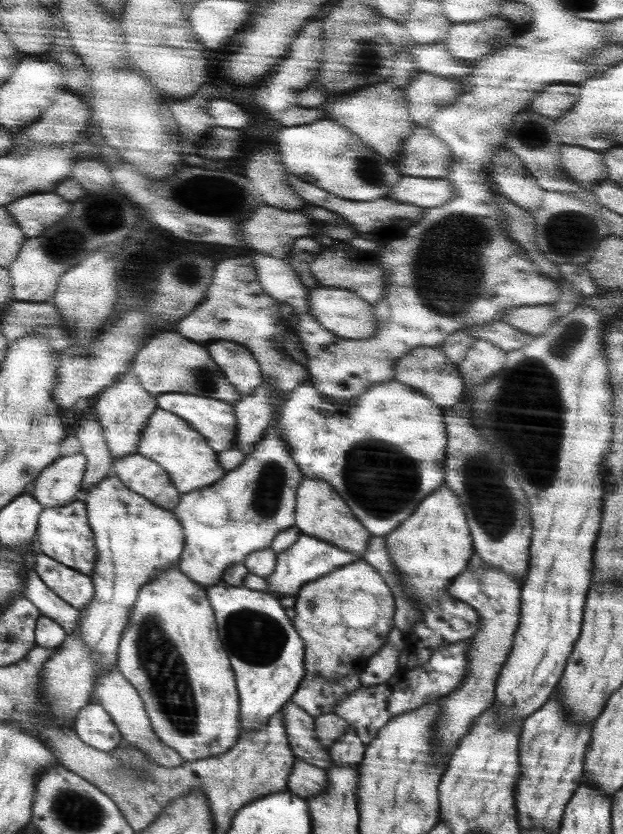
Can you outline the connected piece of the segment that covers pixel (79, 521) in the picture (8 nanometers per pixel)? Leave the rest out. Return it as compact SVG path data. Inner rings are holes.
M81 498L66 506L45 509L41 518L38 545L40 551L53 556L56 560L94 576L101 553L98 552L97 535L90 522L87 502Z

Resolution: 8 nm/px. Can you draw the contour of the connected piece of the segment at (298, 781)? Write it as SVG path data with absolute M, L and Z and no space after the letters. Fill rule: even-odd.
M297 759L293 764L293 772L289 776L288 790L309 800L326 792L328 788L328 773L318 766L314 766Z

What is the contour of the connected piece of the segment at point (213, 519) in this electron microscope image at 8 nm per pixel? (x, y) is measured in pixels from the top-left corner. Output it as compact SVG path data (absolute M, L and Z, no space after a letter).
M272 383L269 386L274 390L278 412L265 438L253 447L236 470L226 474L226 478L202 492L182 494L182 502L174 510L185 525L188 537L185 554L178 565L186 576L206 588L222 583L230 567L245 562L254 551L271 547L278 534L295 526L294 502L303 472L293 459L293 448L281 436L280 414L287 395Z

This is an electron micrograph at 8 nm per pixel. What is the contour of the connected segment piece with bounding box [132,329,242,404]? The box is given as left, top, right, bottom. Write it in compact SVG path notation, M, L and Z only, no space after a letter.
M176 329L139 347L138 360L135 360L132 372L136 373L146 390L161 397L169 392L198 393L199 395L217 397L218 400L236 404L241 398L238 388L230 382L225 371L212 356L208 344L200 344L184 336Z

